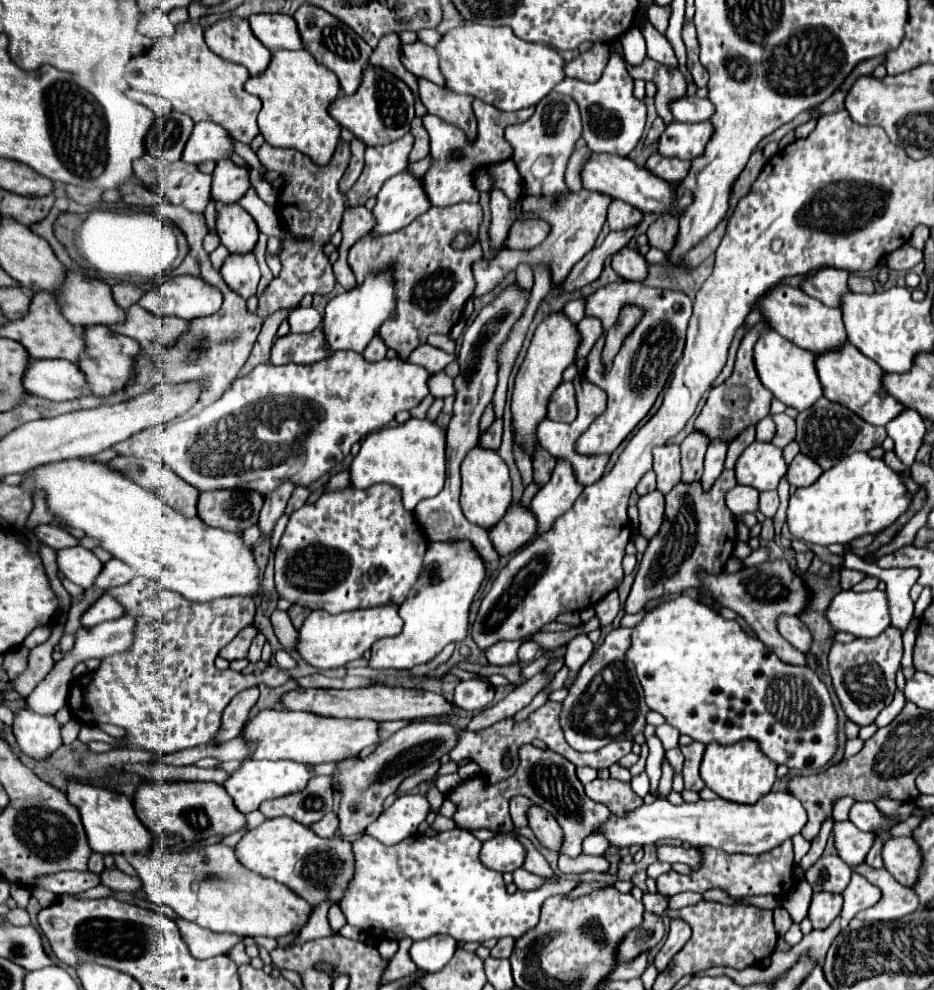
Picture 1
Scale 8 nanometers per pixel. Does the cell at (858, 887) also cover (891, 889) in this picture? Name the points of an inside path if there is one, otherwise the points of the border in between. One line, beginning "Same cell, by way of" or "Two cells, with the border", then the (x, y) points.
Two cells, with the border (852, 873), (863, 876), (863, 878), (866, 878), (871, 884), (878, 886), (882, 891), (879, 902), (872, 908), (862, 910), (856, 917)

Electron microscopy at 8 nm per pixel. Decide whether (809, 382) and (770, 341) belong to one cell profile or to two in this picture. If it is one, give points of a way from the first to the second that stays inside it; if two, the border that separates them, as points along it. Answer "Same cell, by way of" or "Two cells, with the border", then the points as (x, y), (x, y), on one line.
Same cell, by way of (807, 375), (792, 365)

